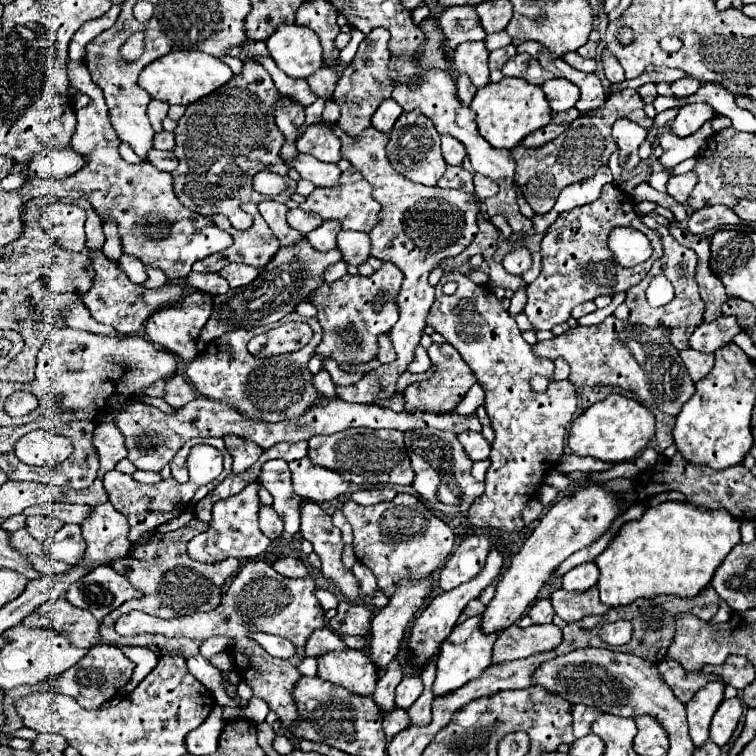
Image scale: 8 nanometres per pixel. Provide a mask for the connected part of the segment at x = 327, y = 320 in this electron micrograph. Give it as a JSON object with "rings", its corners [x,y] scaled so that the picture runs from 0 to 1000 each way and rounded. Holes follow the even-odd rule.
{"rings":[[[505,345],[505,353],[489,366],[479,364],[455,364],[444,374],[426,374],[426,380],[413,388],[410,401],[421,409],[421,425],[429,435],[429,446],[418,459],[423,472],[439,472],[447,480],[484,480],[497,472],[500,456],[497,446],[513,440],[526,422],[524,393],[532,377],[532,358],[519,345]],[[455,435],[468,435],[468,448],[460,451],[460,443],[452,443]]]}

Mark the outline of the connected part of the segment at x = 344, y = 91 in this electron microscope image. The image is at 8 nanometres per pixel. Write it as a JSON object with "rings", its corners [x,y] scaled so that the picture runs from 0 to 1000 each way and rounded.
{"rings":[[[492,38],[484,52],[476,57],[471,75],[466,78],[466,83],[460,86],[460,91],[455,94],[455,99],[450,102],[444,120],[442,120],[442,134],[450,139],[452,152],[447,157],[447,168],[466,184],[476,181],[476,176],[481,171],[489,168],[489,157],[497,149],[497,144],[503,142],[503,136],[508,131],[513,131],[519,126],[521,118],[521,107],[516,104],[516,67],[513,67],[513,52],[516,44],[511,38]]]}

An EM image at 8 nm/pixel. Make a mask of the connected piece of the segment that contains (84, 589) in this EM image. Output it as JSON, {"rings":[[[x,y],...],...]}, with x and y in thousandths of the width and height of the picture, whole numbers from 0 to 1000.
{"rings":[[[143,747],[122,753],[87,782],[87,792],[98,803],[119,808],[127,819],[140,816],[177,790],[180,779],[169,771],[169,766]]]}

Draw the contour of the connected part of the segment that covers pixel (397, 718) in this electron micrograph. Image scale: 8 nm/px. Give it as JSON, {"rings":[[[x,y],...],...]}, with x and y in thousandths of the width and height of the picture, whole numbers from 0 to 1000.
{"rings":[[[521,935],[519,940],[508,940],[505,951],[508,951],[508,970],[513,978],[519,978],[524,970],[529,970],[532,964],[537,964],[542,959],[540,940],[532,935]]]}

